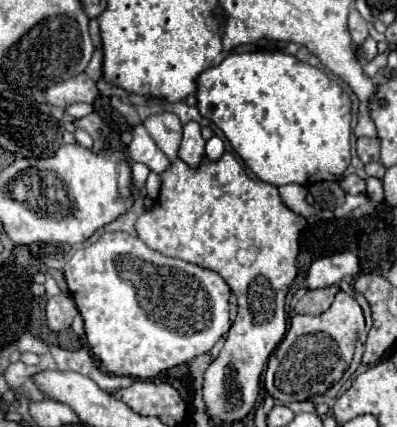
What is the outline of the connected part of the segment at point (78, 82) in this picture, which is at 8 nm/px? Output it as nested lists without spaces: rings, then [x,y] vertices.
[[[80,73],[68,81],[56,83],[50,89],[46,89],[46,101],[56,107],[68,107],[80,101],[94,103],[96,97],[98,97],[98,87],[86,73]]]

